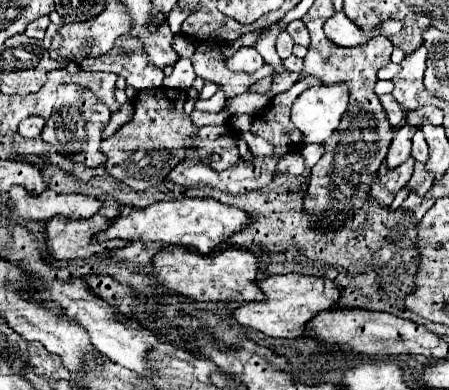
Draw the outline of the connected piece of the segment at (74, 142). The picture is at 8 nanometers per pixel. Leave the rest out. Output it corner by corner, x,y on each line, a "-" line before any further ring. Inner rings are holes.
62,84
58,88
58,98
52,110
52,116
46,120
44,132
40,138
48,144
52,144
62,156
86,164
90,168
102,166
106,162
106,156
100,152
100,140
102,130
110,120
110,110
104,106
88,88
78,84

